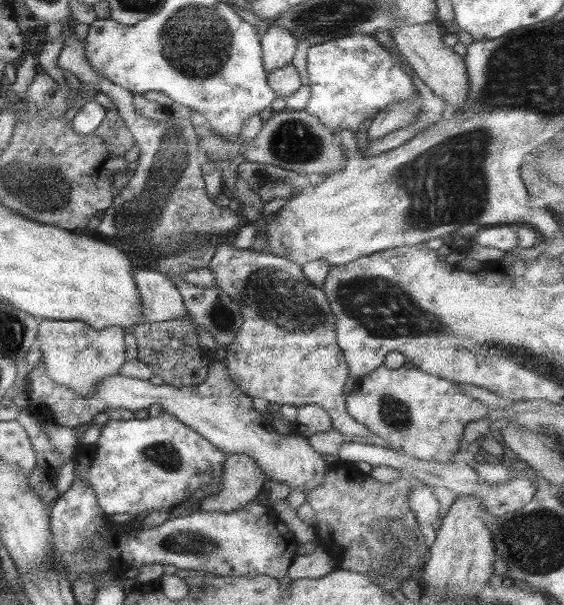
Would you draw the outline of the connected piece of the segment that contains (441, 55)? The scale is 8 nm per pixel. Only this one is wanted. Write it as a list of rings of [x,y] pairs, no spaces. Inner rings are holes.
[[[432,21],[425,25],[395,24],[390,31],[398,52],[404,56],[408,66],[414,70],[421,82],[446,105],[457,109],[463,106],[469,91],[465,60],[454,52],[453,47],[444,44],[444,28],[438,22]]]

